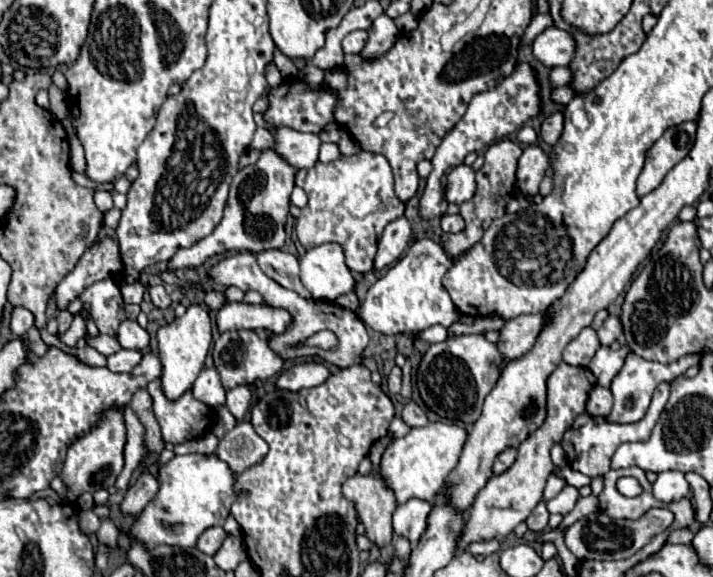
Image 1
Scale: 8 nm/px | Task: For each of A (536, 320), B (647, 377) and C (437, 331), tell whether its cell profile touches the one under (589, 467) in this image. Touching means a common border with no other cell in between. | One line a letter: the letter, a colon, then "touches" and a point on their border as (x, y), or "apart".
A: apart
B: touches (645, 411)
C: apart

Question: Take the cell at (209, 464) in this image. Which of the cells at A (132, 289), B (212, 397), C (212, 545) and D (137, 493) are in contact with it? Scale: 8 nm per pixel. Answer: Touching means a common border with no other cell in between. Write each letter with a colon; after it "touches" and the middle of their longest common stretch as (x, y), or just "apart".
A: apart
B: apart
C: touches (205, 530)
D: touches (152, 498)

